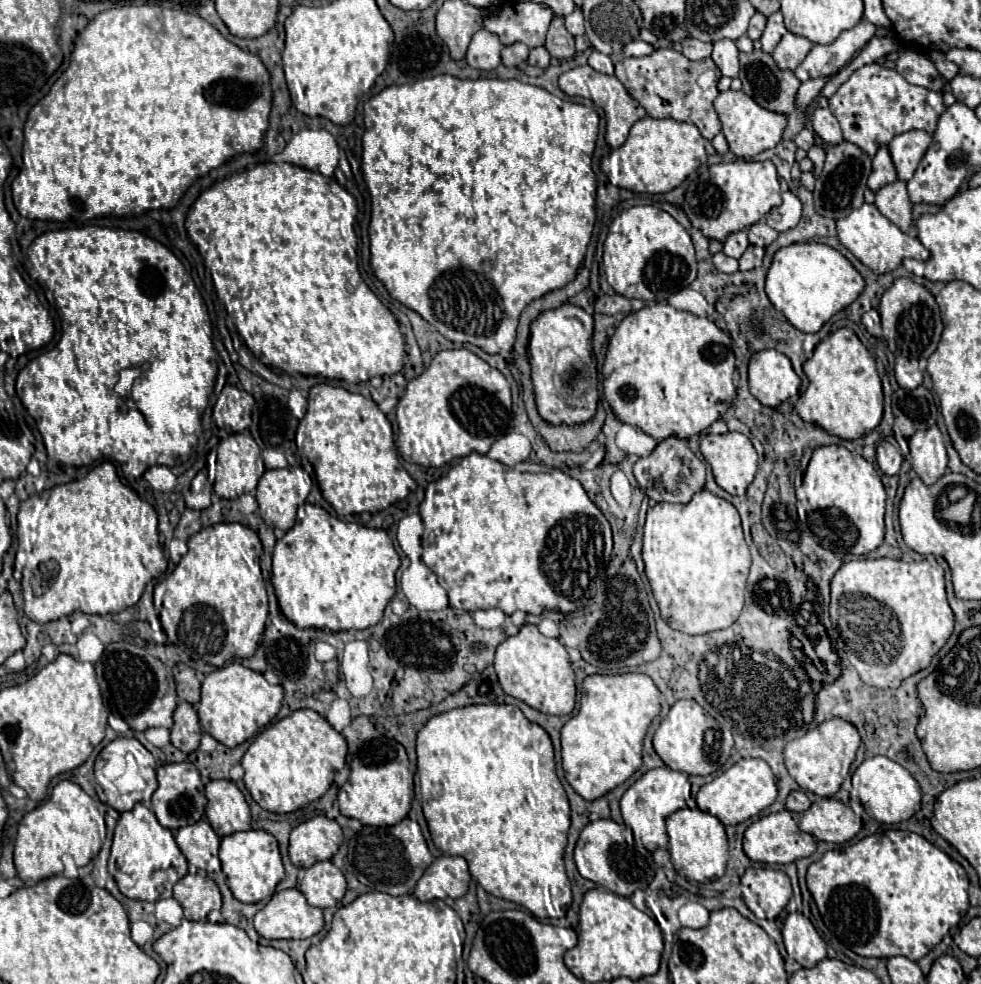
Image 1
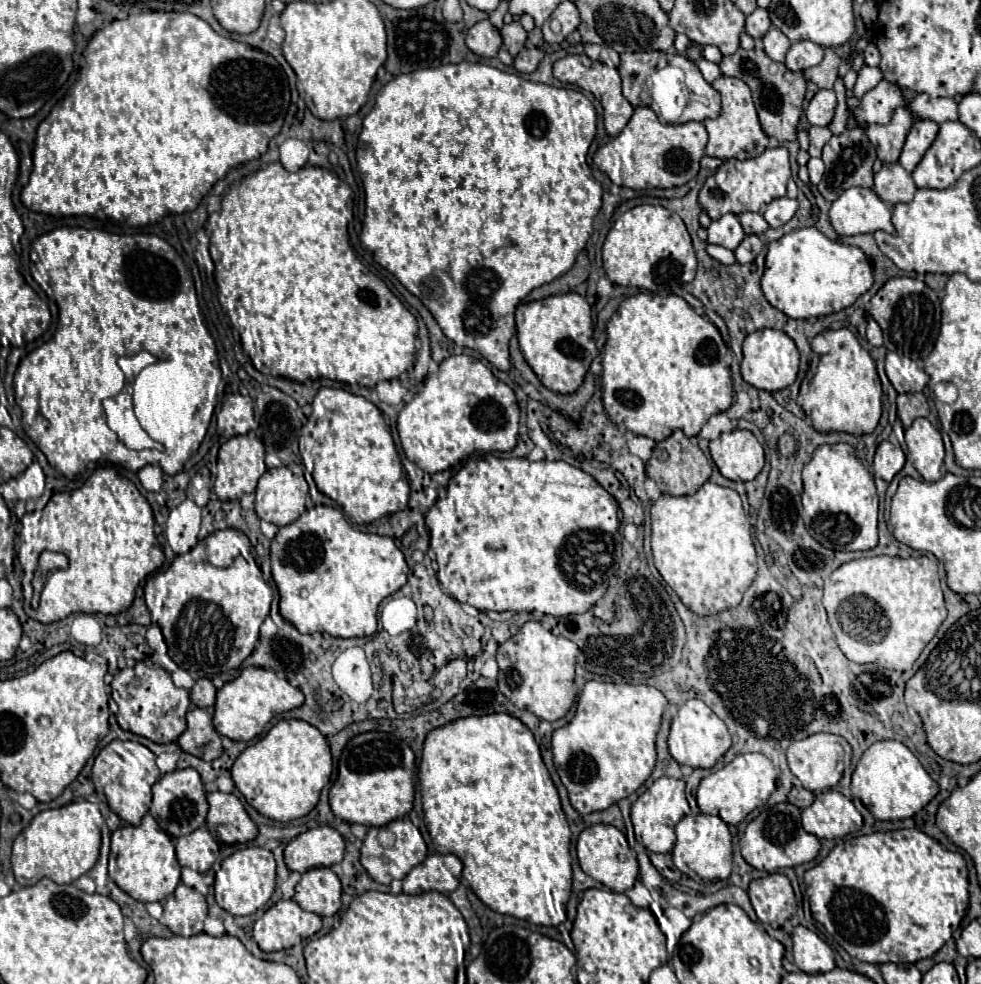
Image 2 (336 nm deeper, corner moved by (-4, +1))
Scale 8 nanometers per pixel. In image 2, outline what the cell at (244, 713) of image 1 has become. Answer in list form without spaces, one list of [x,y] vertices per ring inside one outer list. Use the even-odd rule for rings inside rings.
[[[247,667],[235,681],[229,681],[225,683],[223,689],[219,689],[213,723],[219,735],[225,735],[233,741],[251,741],[253,737],[263,733],[265,725],[275,715],[297,709],[301,705],[303,705],[303,693],[297,687],[293,687],[287,679],[277,677],[269,669]]]

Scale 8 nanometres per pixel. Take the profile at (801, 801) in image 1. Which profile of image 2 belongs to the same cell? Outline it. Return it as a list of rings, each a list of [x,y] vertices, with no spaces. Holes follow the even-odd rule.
[[[795,785],[791,789],[791,793],[789,793],[789,803],[793,803],[799,809],[805,809],[805,807],[809,807],[813,803],[813,793],[809,789],[801,787],[801,785]]]

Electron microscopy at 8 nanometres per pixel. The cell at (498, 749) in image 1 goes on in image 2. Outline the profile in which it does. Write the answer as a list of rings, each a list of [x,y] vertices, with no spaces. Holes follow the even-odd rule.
[[[493,713],[483,717],[465,717],[455,719],[453,723],[447,723],[445,727],[433,729],[423,745],[423,757],[419,765],[419,781],[421,781],[421,797],[423,797],[423,821],[429,829],[429,835],[433,839],[433,845],[439,853],[453,853],[463,863],[463,877],[469,881],[475,895],[493,911],[501,915],[511,915],[515,919],[529,921],[533,925],[559,925],[567,919],[566,906],[569,900],[572,886],[572,858],[569,855],[571,845],[571,831],[565,819],[565,813],[561,809],[561,801],[557,795],[557,789],[549,777],[549,771],[541,759],[539,745],[535,743],[533,733],[515,717],[507,713]]]

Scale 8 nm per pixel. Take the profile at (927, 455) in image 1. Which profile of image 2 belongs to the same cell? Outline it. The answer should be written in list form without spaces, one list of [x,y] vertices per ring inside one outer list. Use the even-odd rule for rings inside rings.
[[[915,419],[911,427],[905,429],[907,461],[911,461],[925,481],[937,481],[943,467],[943,441],[937,427],[927,419]]]

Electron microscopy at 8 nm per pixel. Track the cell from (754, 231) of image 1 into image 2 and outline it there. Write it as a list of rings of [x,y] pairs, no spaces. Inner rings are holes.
[[[741,213],[739,221],[747,235],[761,235],[769,229],[769,223],[763,219],[761,213]]]

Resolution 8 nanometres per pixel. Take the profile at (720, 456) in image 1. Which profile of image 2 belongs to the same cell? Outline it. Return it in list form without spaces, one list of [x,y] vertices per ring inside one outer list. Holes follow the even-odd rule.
[[[735,429],[709,443],[709,453],[721,475],[731,481],[751,481],[765,463],[763,447],[751,431]]]

